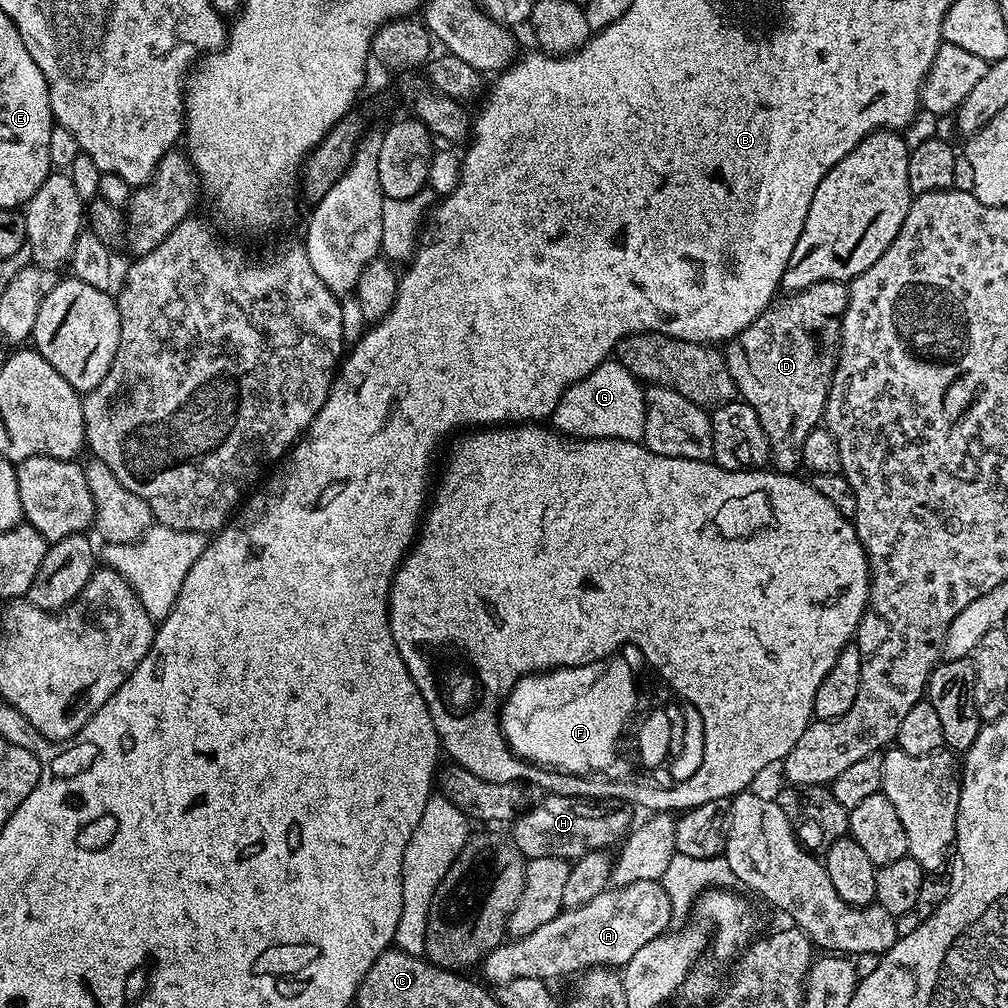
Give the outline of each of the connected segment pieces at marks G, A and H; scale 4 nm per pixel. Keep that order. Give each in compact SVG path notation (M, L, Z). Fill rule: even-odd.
M609 358L586 378L564 391L558 406L551 414L550 424L565 438L640 442L644 438L647 413L648 402L641 381L631 372L627 372L615 359Z
M657 881L634 882L621 888L609 886L586 906L564 908L550 922L538 926L534 934L499 944L482 961L483 979L492 986L508 984L514 978L553 982L559 976L575 977L590 968L623 966L646 942L654 942L654 938L669 931L668 923L673 920L670 898L666 898L666 890Z
M548 794L516 817L511 825L510 839L528 860L562 858L572 862L587 852L598 852L612 846L608 844L619 845L633 827L632 812L633 805L627 800L595 801L579 796Z

